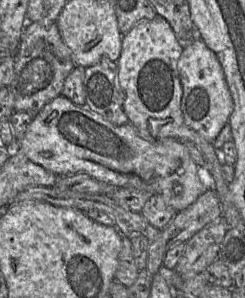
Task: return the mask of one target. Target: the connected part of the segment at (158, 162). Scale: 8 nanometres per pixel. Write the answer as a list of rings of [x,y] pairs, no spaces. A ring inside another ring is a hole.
[[[64,96],[48,102],[26,129],[24,136],[16,140],[19,149],[30,161],[56,176],[85,173],[94,179],[117,188],[134,188],[153,195],[160,195],[165,202],[180,212],[190,206],[206,190],[199,177],[196,164],[181,141],[164,138],[148,142],[141,138],[130,123],[116,126],[88,107],[77,106]]]

